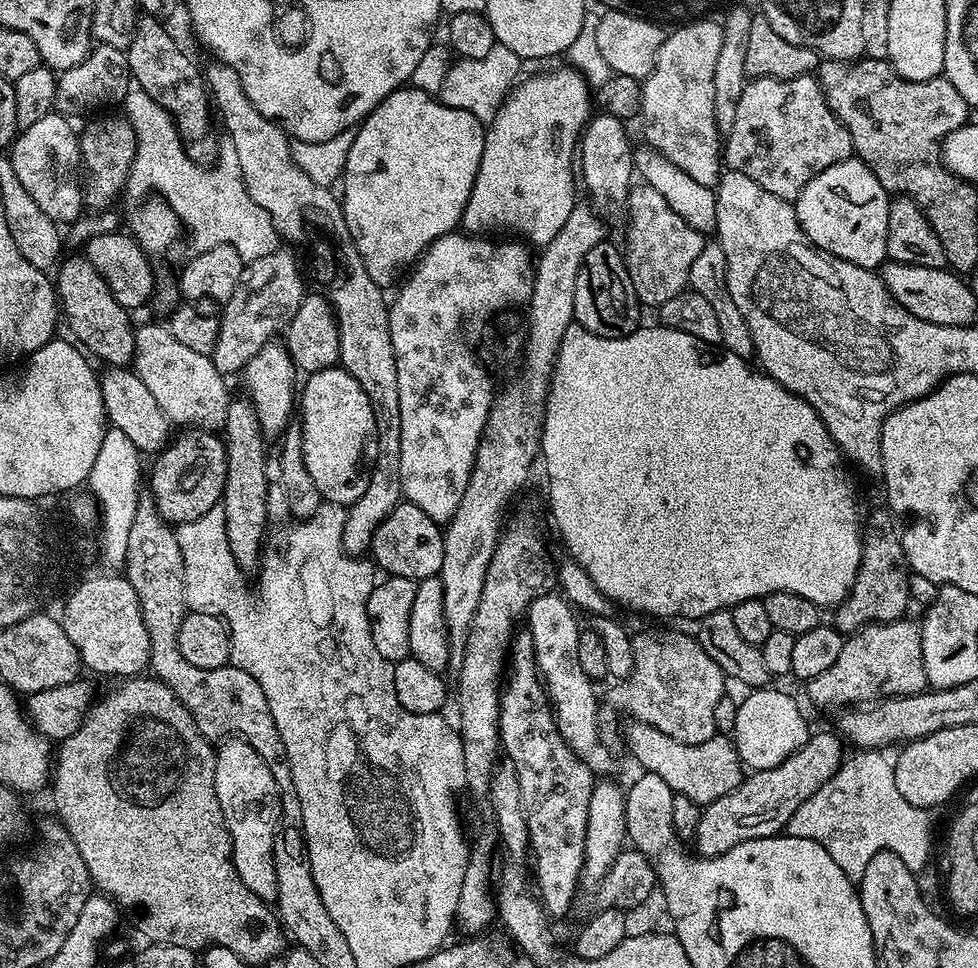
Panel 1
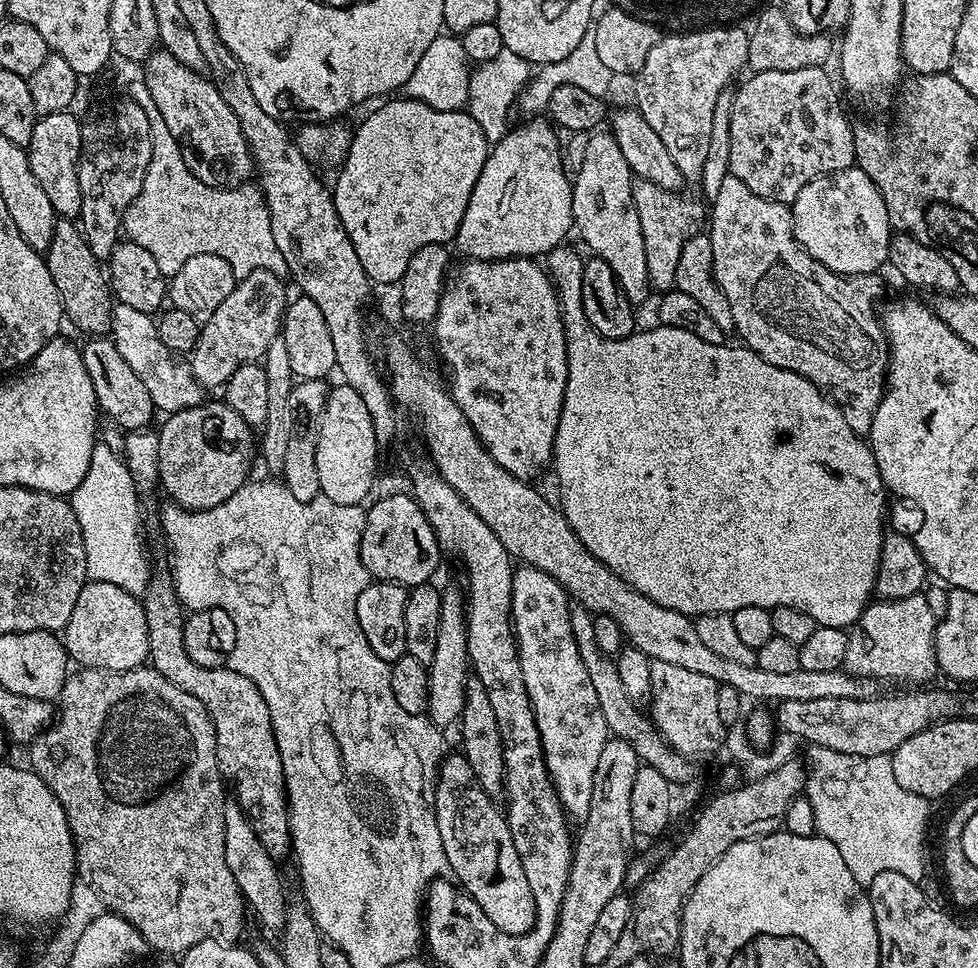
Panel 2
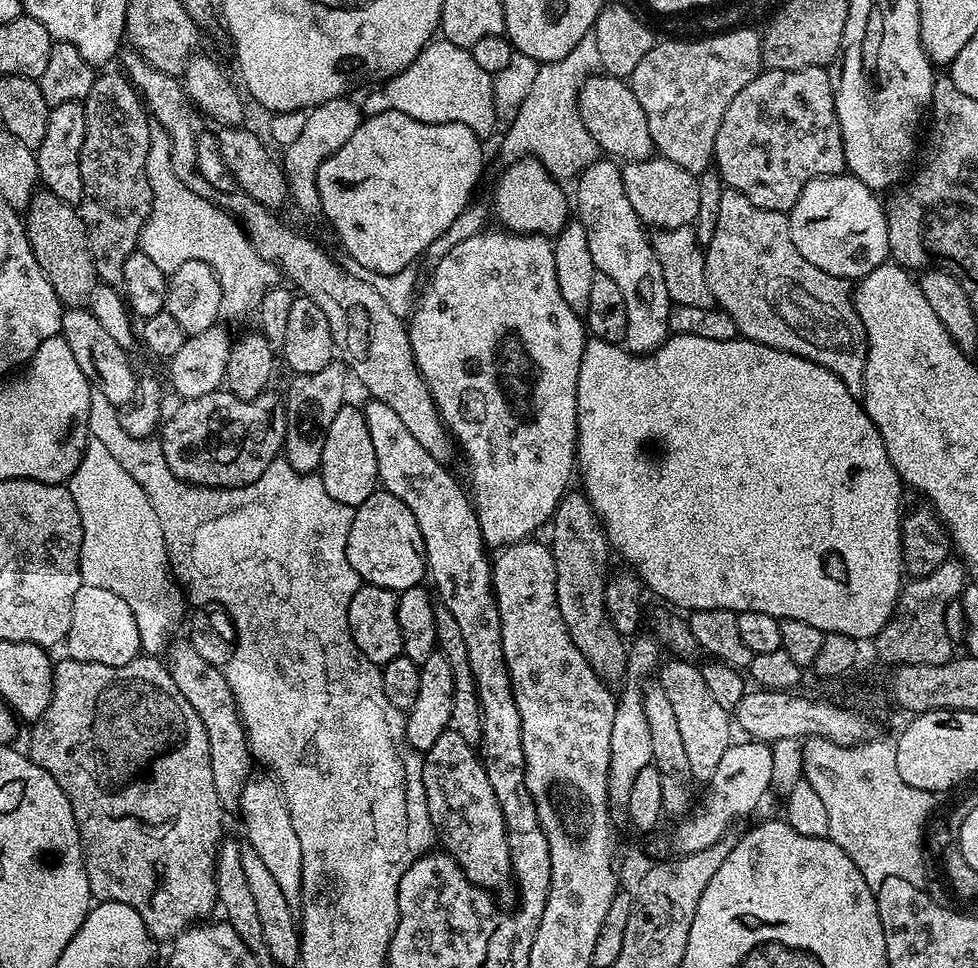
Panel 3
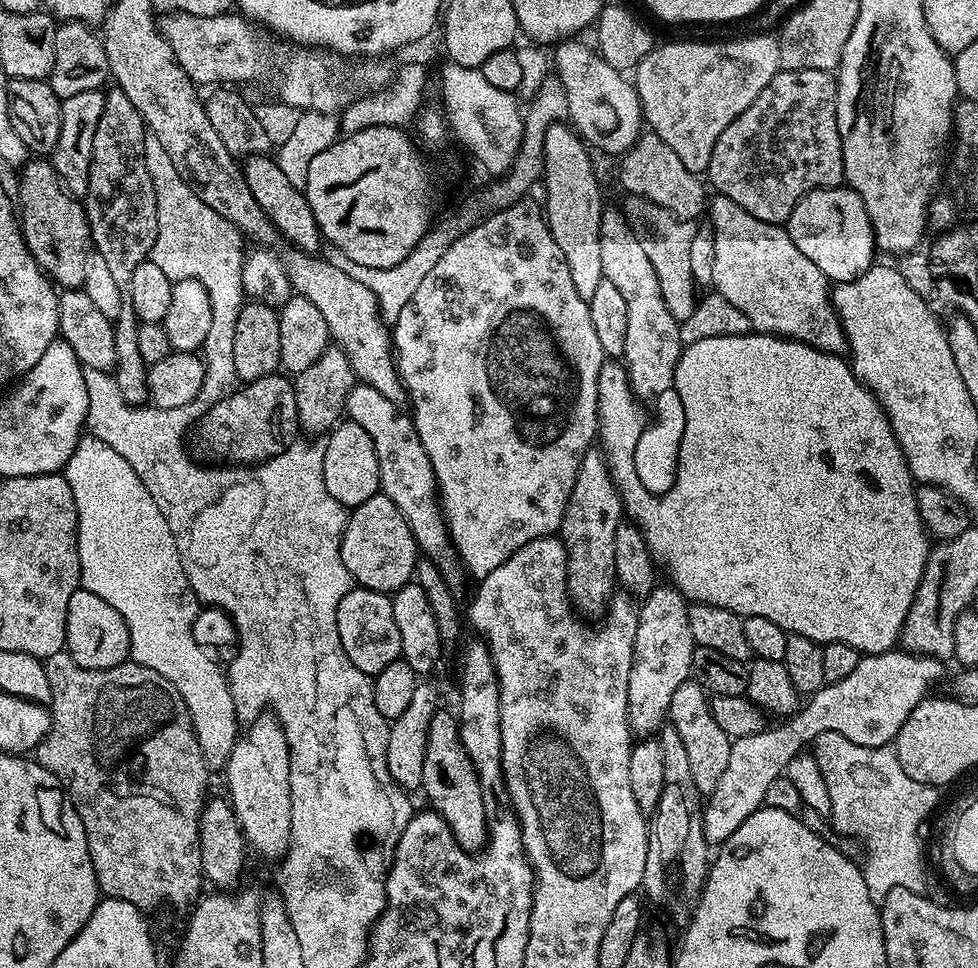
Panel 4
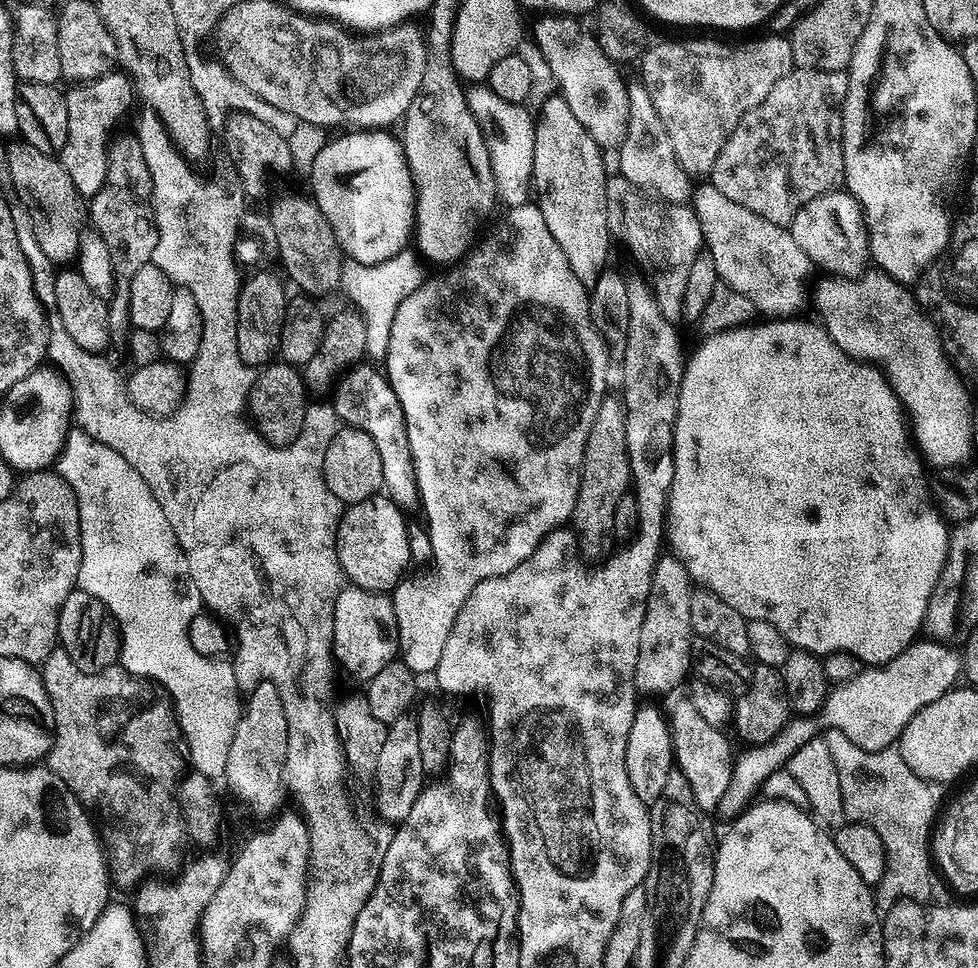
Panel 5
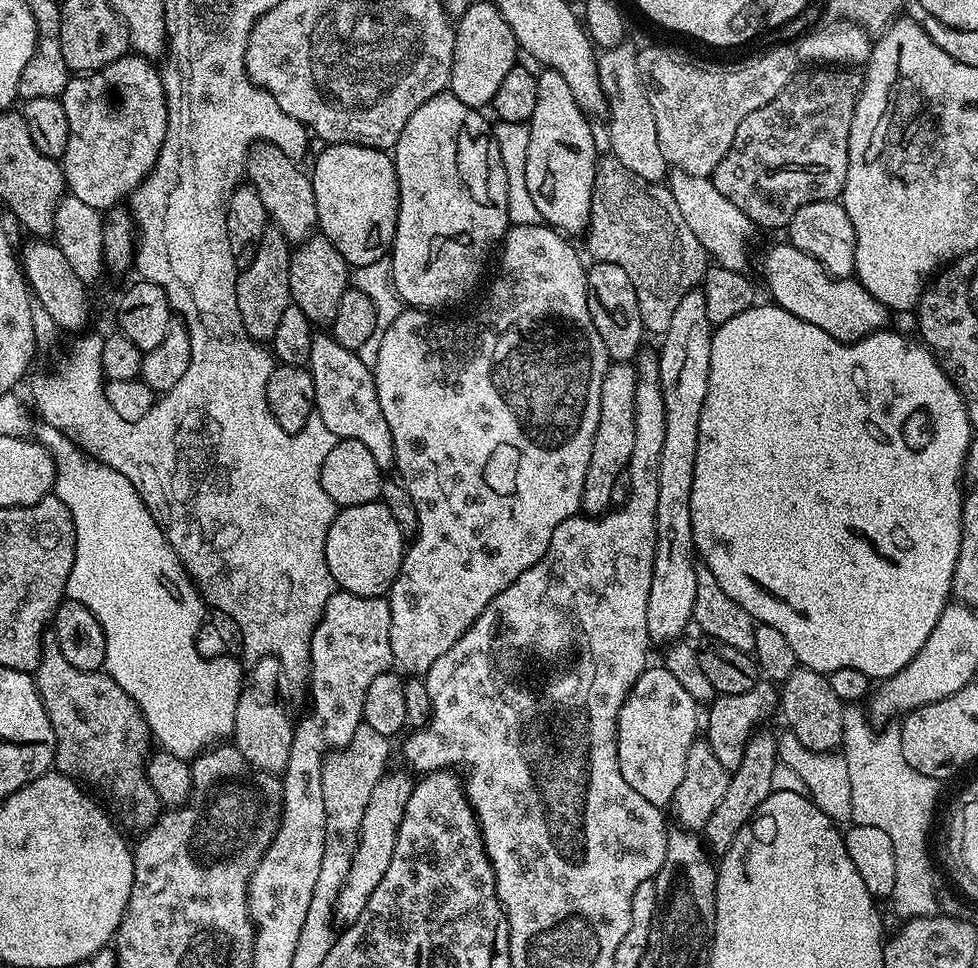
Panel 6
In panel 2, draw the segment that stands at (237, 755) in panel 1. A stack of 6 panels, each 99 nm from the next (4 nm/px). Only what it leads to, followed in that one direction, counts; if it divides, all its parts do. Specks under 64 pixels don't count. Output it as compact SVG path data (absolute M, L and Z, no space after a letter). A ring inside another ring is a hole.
M228 802L224 805L224 833L226 834L226 866L238 882L238 890L244 895L244 903L256 915L256 920L272 934L279 933L286 922L289 897L284 896L284 880L280 877L277 861L262 846L256 833L255 823L241 810L239 804Z

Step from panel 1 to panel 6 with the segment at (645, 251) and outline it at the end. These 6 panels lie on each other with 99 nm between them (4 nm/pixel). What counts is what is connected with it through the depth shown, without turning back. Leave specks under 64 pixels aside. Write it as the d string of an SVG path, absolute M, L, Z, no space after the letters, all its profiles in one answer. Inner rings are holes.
M625 42L605 48L599 53L596 61L598 80L602 82L604 97L608 103L606 113L606 129L609 132L611 155L626 166L626 170L638 174L638 178L646 178L646 182L661 183L667 177L670 166L662 154L662 146L658 146L658 126L654 126L654 110L650 110L650 98L646 98L646 90L642 86L642 78L638 74L638 48L631 42Z

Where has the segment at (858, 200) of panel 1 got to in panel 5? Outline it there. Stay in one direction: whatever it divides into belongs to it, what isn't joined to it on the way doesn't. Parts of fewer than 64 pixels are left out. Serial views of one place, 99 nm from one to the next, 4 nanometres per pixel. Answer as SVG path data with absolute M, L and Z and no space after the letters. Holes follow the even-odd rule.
M830 190L810 202L806 202L796 212L796 216L790 221L790 231L794 242L806 258L812 261L817 269L834 276L859 276L869 267L870 257L868 254L868 229L864 226L864 214L860 210L860 204L850 195L847 190Z

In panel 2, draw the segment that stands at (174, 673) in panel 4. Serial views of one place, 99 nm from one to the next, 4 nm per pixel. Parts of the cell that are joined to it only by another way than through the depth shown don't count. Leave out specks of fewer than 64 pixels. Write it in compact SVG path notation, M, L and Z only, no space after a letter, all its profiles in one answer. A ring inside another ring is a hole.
M96 443L90 454L90 470L86 470L86 478L82 478L70 499L82 526L89 580L111 582L113 586L122 586L122 590L140 596L148 589L154 569L148 565L144 532L140 529L140 498L136 495L130 470L124 465L123 455L109 444Z

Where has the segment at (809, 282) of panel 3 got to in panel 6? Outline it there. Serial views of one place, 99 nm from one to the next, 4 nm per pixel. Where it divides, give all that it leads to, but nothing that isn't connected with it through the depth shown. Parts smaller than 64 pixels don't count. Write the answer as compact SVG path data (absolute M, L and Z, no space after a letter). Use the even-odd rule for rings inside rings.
M675 170L669 171L666 186L682 213L686 226L694 230L694 238L704 247L705 252L719 267L747 269L748 239L752 236L754 222L726 198L718 194L715 183L707 176L695 176Z

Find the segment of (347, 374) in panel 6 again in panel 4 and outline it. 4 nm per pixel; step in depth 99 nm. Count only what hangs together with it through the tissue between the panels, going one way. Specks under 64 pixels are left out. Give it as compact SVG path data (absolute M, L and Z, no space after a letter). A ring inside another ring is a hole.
M357 383L350 390L344 403L347 419L354 421L366 434L370 434L370 442L374 442L374 454L378 454L378 474L380 475L380 492L406 518L416 539L417 549L427 559L433 560L450 587L460 590L466 581L466 572L457 559L456 548L452 544L452 535L444 521L444 511L440 508L440 497L436 490L436 479L430 466L430 458L418 438L418 430L412 425L412 417L407 411L400 409L395 400L378 394L374 386Z

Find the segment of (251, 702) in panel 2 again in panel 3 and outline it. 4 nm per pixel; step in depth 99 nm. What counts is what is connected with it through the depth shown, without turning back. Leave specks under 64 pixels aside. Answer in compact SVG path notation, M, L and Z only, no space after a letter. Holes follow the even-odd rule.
M176 638L169 643L166 667L170 678L174 678L174 686L182 690L186 702L198 710L198 718L202 718L202 726L206 726L206 738L210 742L210 770L214 770L214 791L218 793L218 802L225 813L239 813L240 795L254 772L254 757L248 745L248 735L244 733L244 723L240 721L236 699L224 677L223 667L206 662L187 638Z

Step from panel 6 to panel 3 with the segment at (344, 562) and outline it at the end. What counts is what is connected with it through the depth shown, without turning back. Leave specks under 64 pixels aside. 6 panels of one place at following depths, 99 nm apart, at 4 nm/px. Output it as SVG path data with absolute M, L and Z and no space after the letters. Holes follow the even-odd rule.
M377 490L359 504L346 538L346 558L363 583L382 586L397 594L417 587L426 576L422 530L418 530L418 522L414 522L414 514L410 514L406 502Z

